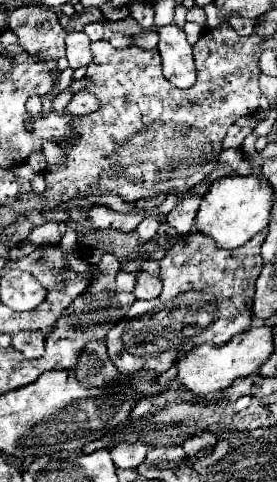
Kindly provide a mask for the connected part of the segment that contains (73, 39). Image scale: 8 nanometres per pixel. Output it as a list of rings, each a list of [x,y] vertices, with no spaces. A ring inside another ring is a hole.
[[[69,33],[65,37],[65,43],[67,43],[67,59],[69,59],[69,67],[71,69],[77,69],[77,67],[83,67],[87,63],[91,63],[91,41],[85,33]]]

